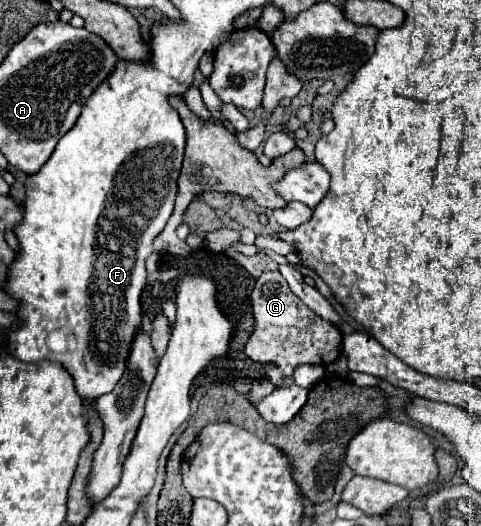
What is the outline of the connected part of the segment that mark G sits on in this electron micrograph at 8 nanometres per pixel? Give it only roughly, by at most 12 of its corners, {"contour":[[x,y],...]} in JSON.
{"contour":[[278,272],[250,294],[246,356],[276,364],[340,358],[342,332],[310,310]]}

